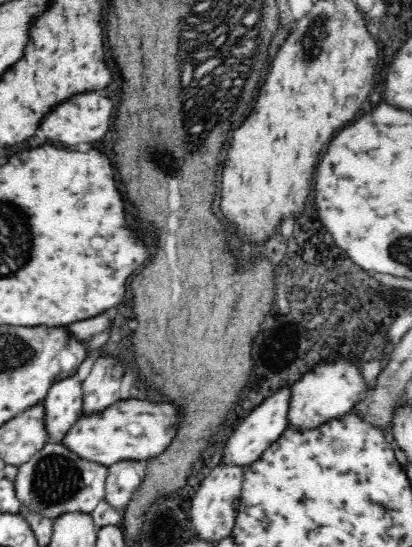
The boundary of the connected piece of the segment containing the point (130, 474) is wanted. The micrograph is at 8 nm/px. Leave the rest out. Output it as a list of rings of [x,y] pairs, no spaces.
[[[126,460],[108,468],[104,499],[124,516],[129,501],[143,482],[146,470],[139,461]]]

